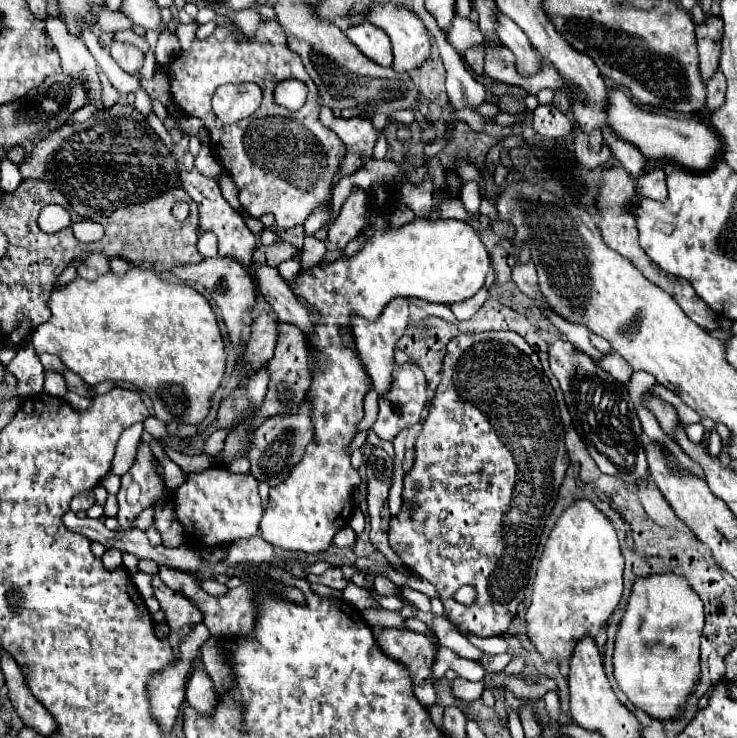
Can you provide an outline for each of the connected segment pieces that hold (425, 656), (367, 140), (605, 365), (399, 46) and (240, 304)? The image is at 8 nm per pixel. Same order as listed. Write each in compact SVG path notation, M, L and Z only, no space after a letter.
M385 629L376 637L379 647L395 661L403 663L413 681L413 691L419 703L431 707L435 703L435 689L431 683L431 665L437 643L427 635L417 635L409 629Z
M319 101L319 119L323 121L323 125L327 125L331 131L335 131L341 141L345 141L347 147L347 155L341 161L339 171L335 173L333 181L339 181L345 175L351 175L353 171L361 169L365 165L367 159L371 159L373 155L373 147L381 135L381 131L377 131L371 123L371 119L367 115L353 115L349 119L337 119L331 115L331 109L327 105L323 105L323 101Z
M611 353L611 355L603 357L603 359L595 359L595 357L591 357L591 359L593 359L593 363L597 367L607 371L619 383L623 383L623 385L629 383L629 379L633 375L633 369L631 369L631 365L627 365L627 361L623 357L619 357L619 353Z
M393 3L377 5L367 11L367 21L381 27L393 43L393 69L395 71L411 71L419 69L431 55L431 41L421 19Z
M213 257L213 259L205 259L197 265L183 265L183 267L175 267L173 269L173 275L181 281L189 281L189 283L201 283L207 291L211 291L213 295L213 301L217 303L221 315L223 315L223 321L227 325L227 331L231 335L231 341L239 347L239 351L243 351L243 339L241 339L241 331L245 327L245 323L241 321L241 317L245 313L249 313L249 309L253 307L255 303L255 277L251 277L251 273L239 265L239 261L235 259L223 259L223 257Z

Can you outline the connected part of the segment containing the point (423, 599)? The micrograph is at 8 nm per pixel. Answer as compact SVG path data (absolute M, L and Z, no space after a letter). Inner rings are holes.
M403 589L403 597L407 597L419 611L431 611L431 601L427 595L413 589Z

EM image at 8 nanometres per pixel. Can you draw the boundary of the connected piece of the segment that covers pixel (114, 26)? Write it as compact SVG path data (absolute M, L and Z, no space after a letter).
M103 7L101 13L99 13L99 27L101 27L101 31L111 33L111 31L123 31L123 29L133 27L133 25L119 11L117 13L111 13L107 7Z

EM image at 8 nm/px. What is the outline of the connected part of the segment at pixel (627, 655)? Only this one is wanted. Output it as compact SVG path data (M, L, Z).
M665 573L635 581L627 603L627 611L617 631L613 667L621 691L635 707L643 709L649 717L659 721L675 721L683 715L687 697L693 693L699 681L699 641L703 633L703 623L703 603L691 589L691 585L687 585L685 577Z

